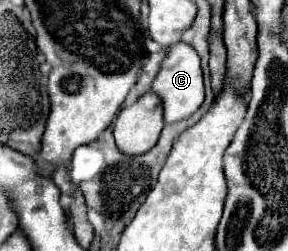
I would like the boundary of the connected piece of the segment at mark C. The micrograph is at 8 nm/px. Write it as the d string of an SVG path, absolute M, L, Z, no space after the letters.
M176 43L168 49L166 59L152 83L152 91L162 99L164 105L164 121L176 123L186 117L190 117L204 101L204 83L202 83L202 69L200 69L200 57L196 49L188 43Z

